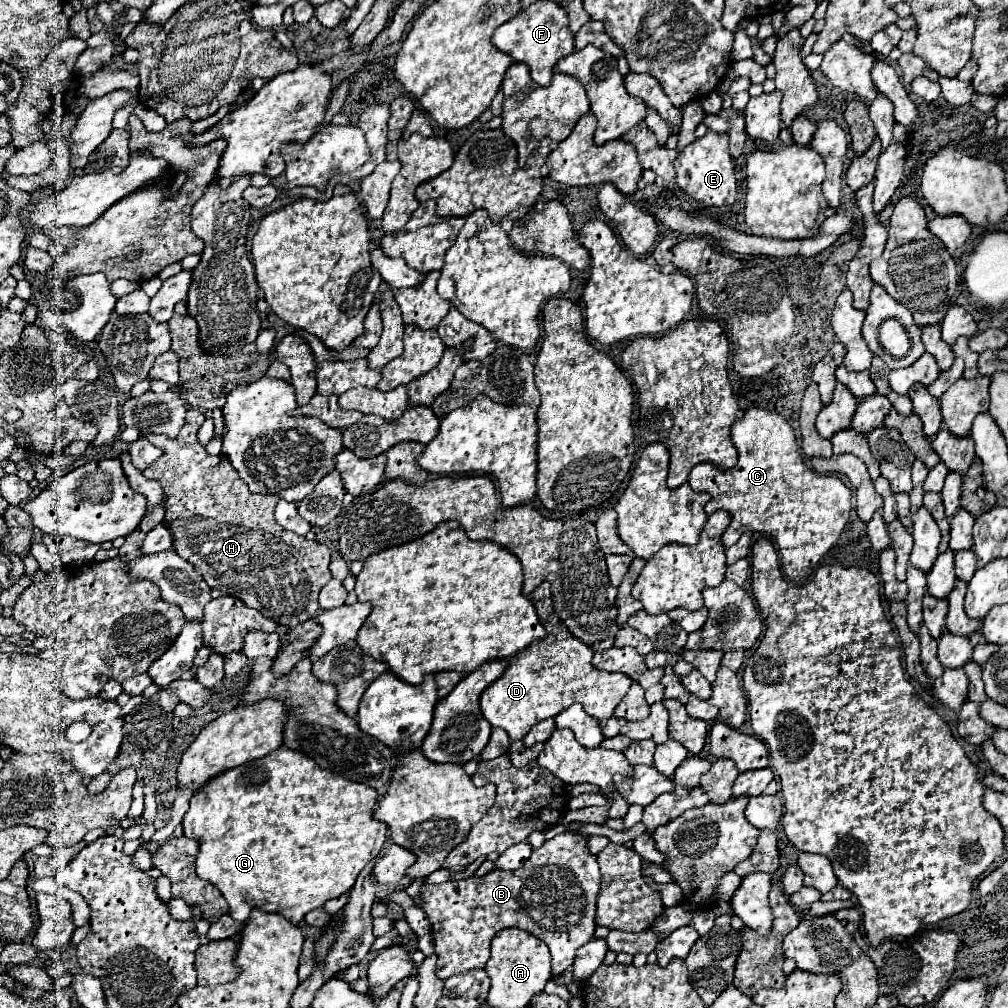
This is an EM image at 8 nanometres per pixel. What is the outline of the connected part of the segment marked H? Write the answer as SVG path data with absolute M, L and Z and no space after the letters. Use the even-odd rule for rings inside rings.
M186 412L186 424L180 428L176 438L166 435L142 432L141 436L156 447L162 449L162 456L152 462L144 474L152 480L158 480L164 490L166 518L168 528L172 532L174 550L186 562L190 562L196 572L208 582L208 586L218 588L222 594L232 594L240 598L250 608L260 610L264 616L274 618L282 626L296 628L298 624L314 618L320 610L318 594L324 584L332 580L330 574L330 550L320 542L310 542L304 536L294 532L286 532L274 518L274 508L278 504L278 496L270 494L252 494L246 488L246 482L238 476L236 468L228 463L224 455L210 456L198 442L196 432L204 422L202 412Z

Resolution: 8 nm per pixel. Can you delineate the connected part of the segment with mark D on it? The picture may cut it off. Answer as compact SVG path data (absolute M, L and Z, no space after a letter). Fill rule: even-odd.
M542 582L530 594L530 600L536 608L540 624L546 628L546 638L536 640L528 648L518 652L518 656L510 660L506 672L498 680L494 680L480 696L480 708L484 718L494 728L506 730L510 742L520 740L528 732L528 728L538 724L538 720L552 718L574 702L580 702L586 714L598 720L610 718L632 684L628 676L600 672L592 666L594 650L576 636L572 636L564 622L552 612L548 582Z

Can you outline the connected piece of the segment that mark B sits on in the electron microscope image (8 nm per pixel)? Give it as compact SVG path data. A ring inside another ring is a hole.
M566 830L552 840L546 840L518 870L494 868L480 878L470 876L464 880L448 880L444 884L422 884L418 894L420 902L414 902L414 906L418 906L430 920L430 930L438 954L438 976L444 980L472 968L484 968L490 958L490 940L496 932L510 926L522 928L544 940L552 954L552 974L562 974L568 966L572 966L576 950L594 938L598 890L600 870L596 856L588 850L588 836L576 830Z

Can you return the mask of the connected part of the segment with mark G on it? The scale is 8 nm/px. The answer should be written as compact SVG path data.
M280 746L278 750L266 754L264 758L258 758L258 760L252 760L252 762L246 762L242 766L236 766L232 770L226 770L214 778L210 778L200 790L194 792L194 796L190 798L190 808L188 812L184 814L184 820L182 820L182 828L184 828L184 836L186 838L192 838L192 840L198 840L200 842L200 852L198 852L198 858L196 858L196 874L208 882L212 882L220 892L222 896L226 898L228 902L228 908L230 908L230 916L238 922L244 922L246 916L250 914L250 908L258 906L262 908L264 912L278 912L282 914L286 920L290 920L292 924L298 924L302 920L302 916L318 906L322 906L326 900L330 898L336 898L336 896L342 896L346 894L354 882L356 882L356 876L360 874L360 870L366 866L368 860L372 860L384 840L386 840L386 834L388 834L388 826L384 822L378 822L372 818L372 810L374 810L374 804L376 804L376 790L366 786L366 784L360 784L360 782L352 782L352 780L346 780L344 776L338 776L338 774L332 774L328 770L322 770L312 758L304 756L302 752L296 752L296 750L290 750L290 748L284 748Z

